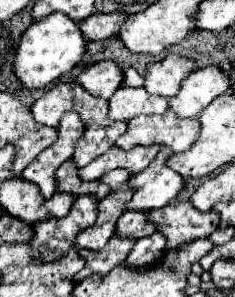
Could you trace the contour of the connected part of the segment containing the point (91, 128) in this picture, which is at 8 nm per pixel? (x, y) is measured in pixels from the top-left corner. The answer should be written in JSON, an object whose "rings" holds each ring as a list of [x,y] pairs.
{"rings":[[[76,81],[54,85],[50,91],[46,91],[46,93],[32,105],[34,119],[36,119],[38,123],[50,125],[50,127],[58,127],[58,121],[60,121],[60,117],[62,117],[66,111],[76,111],[76,113],[80,113],[80,117],[82,117],[84,123],[86,123],[84,139],[80,139],[80,143],[76,145],[76,151],[74,151],[74,161],[76,161],[78,167],[84,167],[84,165],[92,163],[98,155],[106,153],[106,151],[116,143],[116,139],[126,131],[126,127],[128,127],[124,121],[110,121],[110,119],[108,119],[108,101],[92,97],[92,95],[90,95],[80,83],[76,83]]]}

